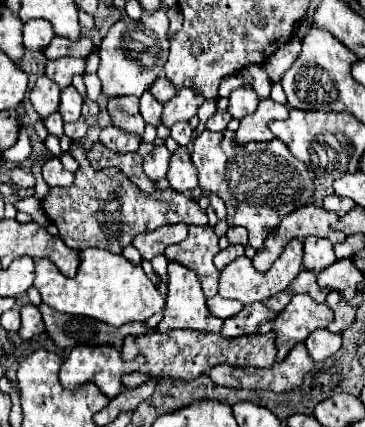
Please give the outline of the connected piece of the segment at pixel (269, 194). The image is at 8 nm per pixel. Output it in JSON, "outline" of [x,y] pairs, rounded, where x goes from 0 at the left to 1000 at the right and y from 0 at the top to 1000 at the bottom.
{"outline":[[[559,302],[532,330],[526,382],[542,396],[553,447],[592,452],[625,485],[625,522],[679,536],[679,564],[707,588],[734,546],[784,499],[855,471],[860,429],[827,377],[789,358],[789,340],[745,326],[745,340],[652,340],[636,307],[581,311]]]}

